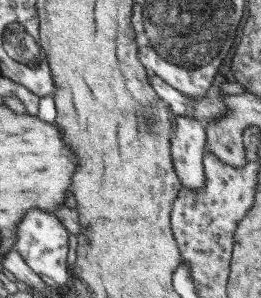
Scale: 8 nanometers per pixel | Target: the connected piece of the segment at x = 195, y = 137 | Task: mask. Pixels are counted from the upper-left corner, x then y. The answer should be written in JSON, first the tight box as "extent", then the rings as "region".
{"extent":[172,116,207,190],"region":[[[177,116],[176,133],[172,138],[172,157],[176,172],[183,184],[183,189],[200,190],[206,184],[206,172],[204,172],[204,155],[207,154],[207,128],[200,120],[186,116]]]}

